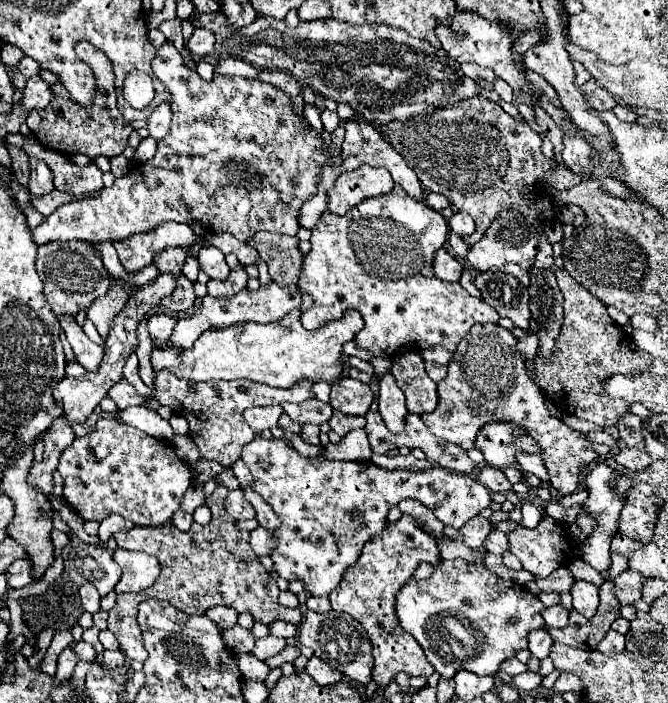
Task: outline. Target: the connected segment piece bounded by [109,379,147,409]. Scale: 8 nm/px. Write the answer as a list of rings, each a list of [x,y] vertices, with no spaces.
[[[121,379],[117,385],[113,385],[109,391],[109,397],[117,403],[119,409],[125,409],[129,405],[145,405],[147,403],[147,397],[139,395],[127,379]]]

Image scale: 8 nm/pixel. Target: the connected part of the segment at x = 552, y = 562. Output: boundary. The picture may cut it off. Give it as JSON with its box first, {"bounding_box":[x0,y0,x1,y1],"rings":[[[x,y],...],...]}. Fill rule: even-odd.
{"bounding_box":[507,517,573,577],"rings":[[[545,517],[535,529],[517,527],[507,533],[509,551],[533,575],[547,577],[561,561],[573,557],[573,543],[567,531],[551,517]]]}

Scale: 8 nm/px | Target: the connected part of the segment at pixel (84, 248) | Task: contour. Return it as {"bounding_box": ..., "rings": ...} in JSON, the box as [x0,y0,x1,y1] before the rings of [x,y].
{"bounding_box":[37,241,111,317],"rings":[[[51,241],[39,247],[37,273],[45,285],[45,297],[57,315],[75,317],[79,311],[89,309],[89,305],[107,293],[111,285],[111,275],[105,269],[99,251],[91,241]]]}

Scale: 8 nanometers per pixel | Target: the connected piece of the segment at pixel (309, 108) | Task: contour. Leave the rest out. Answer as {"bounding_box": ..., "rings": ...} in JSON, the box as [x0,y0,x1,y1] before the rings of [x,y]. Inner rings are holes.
{"bounding_box":[303,105,323,135],"rings":[[[305,105],[305,111],[303,111],[303,115],[307,117],[307,121],[311,123],[311,127],[321,135],[323,133],[323,123],[321,123],[321,111],[319,111],[319,107],[315,107],[315,105]]]}

